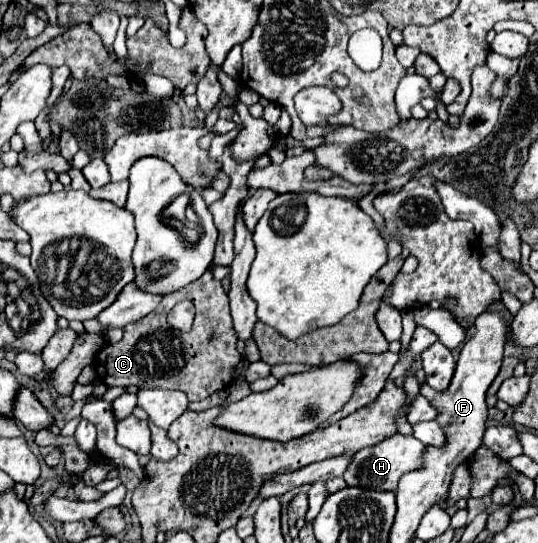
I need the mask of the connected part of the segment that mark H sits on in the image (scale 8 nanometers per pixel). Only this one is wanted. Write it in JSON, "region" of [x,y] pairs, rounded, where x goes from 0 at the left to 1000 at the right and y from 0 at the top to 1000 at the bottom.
{"region":[[[734,797],[730,805],[716,808],[712,816],[678,823],[660,834],[656,853],[641,867],[641,886],[652,897],[675,897],[675,901],[701,901],[701,904],[734,904],[742,882],[771,864],[786,860],[786,834],[790,820],[771,805],[753,805],[745,797]]]}

